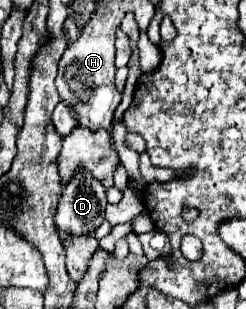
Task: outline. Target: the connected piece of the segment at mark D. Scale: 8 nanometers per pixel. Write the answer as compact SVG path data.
M78 168L68 184L64 184L60 202L56 206L56 224L60 236L70 232L86 234L94 232L104 222L106 188L86 168Z

